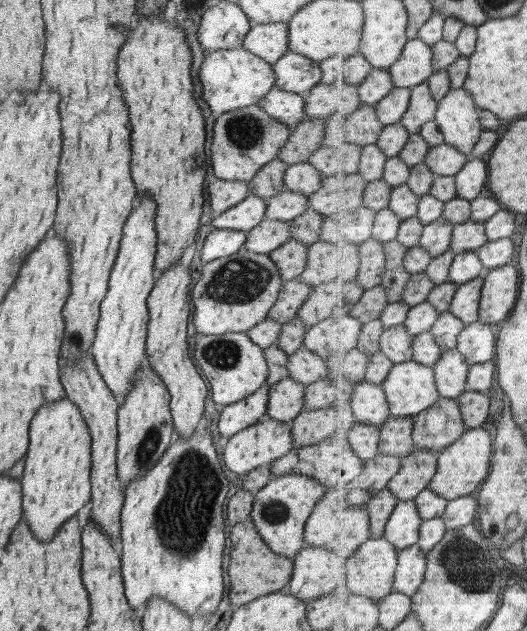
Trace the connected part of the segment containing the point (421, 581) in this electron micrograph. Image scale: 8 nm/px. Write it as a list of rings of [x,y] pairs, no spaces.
[[[420,544],[400,551],[396,590],[415,596],[425,584],[429,572],[429,551]]]

